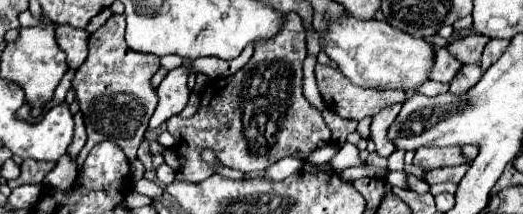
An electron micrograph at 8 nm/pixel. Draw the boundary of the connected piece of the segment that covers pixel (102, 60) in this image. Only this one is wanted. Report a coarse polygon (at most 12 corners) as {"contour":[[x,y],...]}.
{"contour":[[124,16],[90,34],[72,78],[88,142],[128,160],[144,140],[160,64],[124,42]]}

